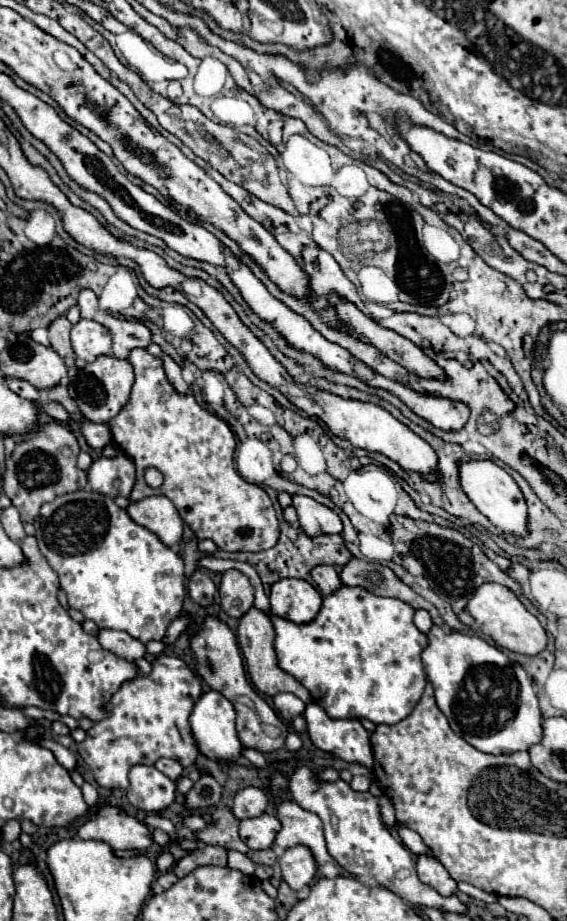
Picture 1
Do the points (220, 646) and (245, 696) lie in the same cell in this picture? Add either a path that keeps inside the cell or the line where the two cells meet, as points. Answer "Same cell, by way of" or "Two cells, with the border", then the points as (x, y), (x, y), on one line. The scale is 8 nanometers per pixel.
Same cell, by way of (237, 699)

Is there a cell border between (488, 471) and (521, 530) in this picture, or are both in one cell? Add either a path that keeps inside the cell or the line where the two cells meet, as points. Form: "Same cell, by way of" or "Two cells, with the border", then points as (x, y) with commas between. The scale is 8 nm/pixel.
Same cell, by way of (502, 501)

